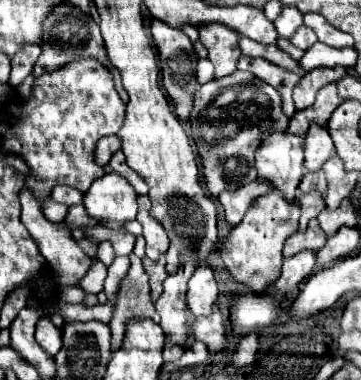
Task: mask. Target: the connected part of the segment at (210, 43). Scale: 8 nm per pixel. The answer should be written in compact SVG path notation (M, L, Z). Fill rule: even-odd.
M208 22L208 24L200 24L198 28L200 32L200 40L202 44L206 44L208 50L208 58L214 64L214 78L222 78L228 76L236 70L238 58L242 56L238 40L240 40L240 32L218 24L218 22Z

